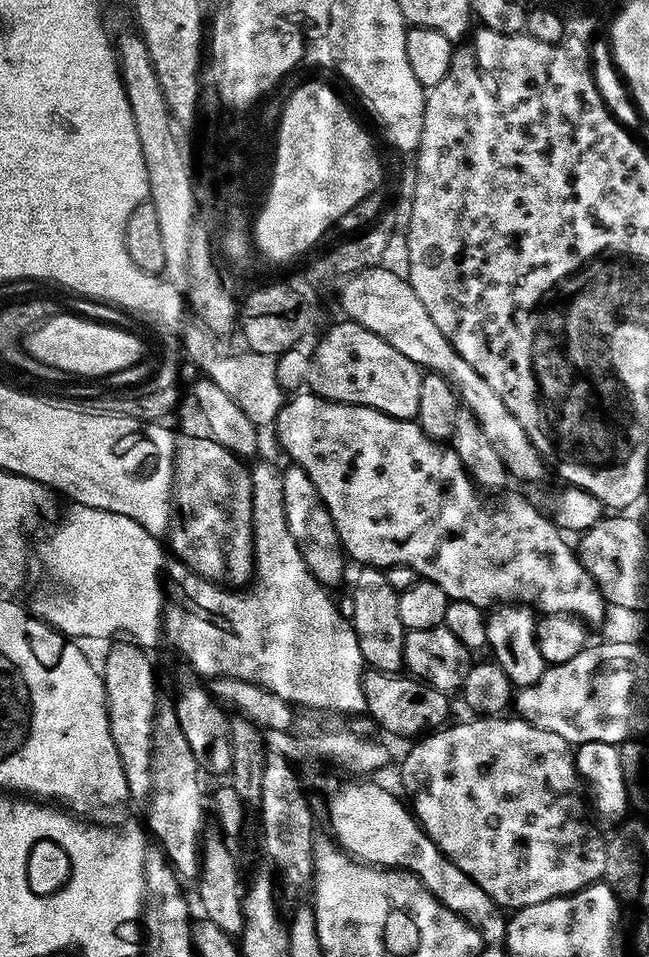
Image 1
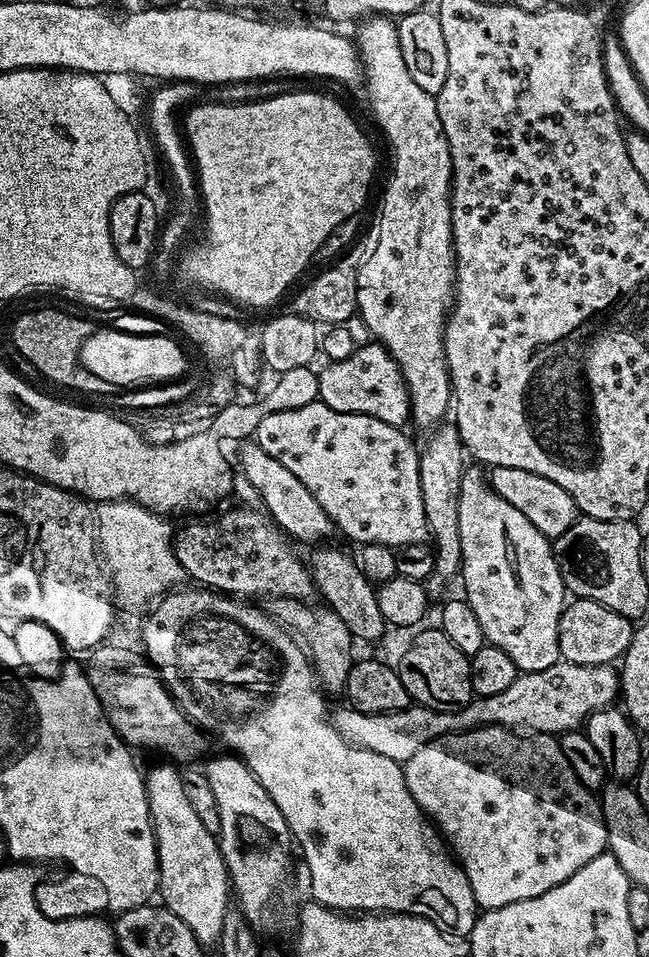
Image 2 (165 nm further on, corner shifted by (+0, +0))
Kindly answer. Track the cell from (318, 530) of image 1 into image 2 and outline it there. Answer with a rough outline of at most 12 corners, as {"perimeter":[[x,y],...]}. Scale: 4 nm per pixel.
{"perimeter":[[350,551],[312,552],[318,596],[357,640],[386,631],[376,588]]}

